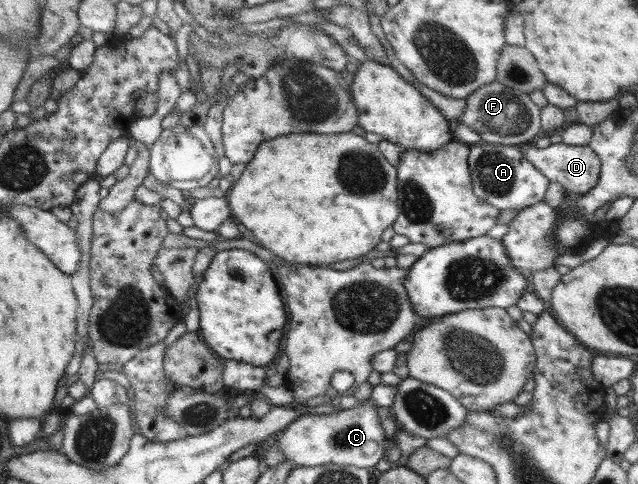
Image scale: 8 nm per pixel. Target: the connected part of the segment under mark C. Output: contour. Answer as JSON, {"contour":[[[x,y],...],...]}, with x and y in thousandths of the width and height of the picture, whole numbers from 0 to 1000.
{"contour":[[[575,826],[522,855],[478,855],[448,882],[436,924],[445,946],[461,955],[464,965],[498,965],[508,959],[588,967],[600,946],[605,926],[605,897],[594,868],[591,835]]]}

